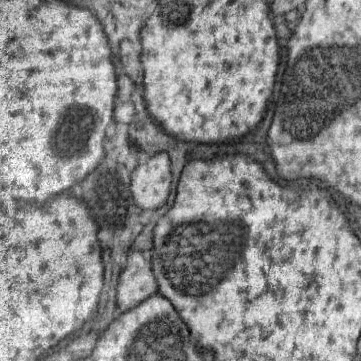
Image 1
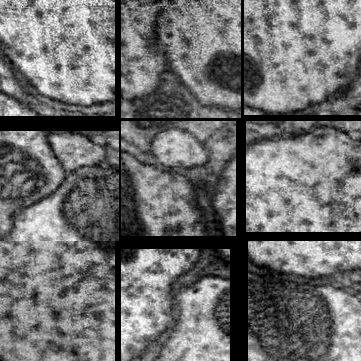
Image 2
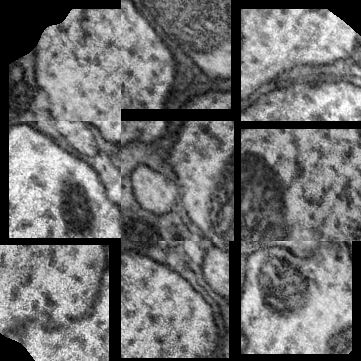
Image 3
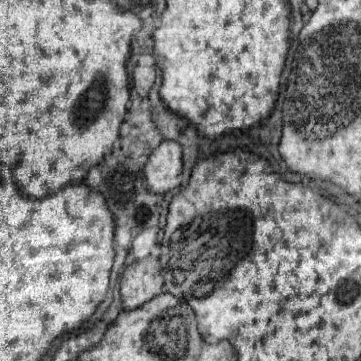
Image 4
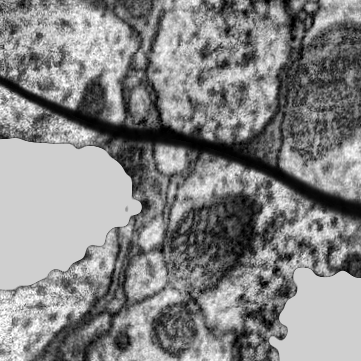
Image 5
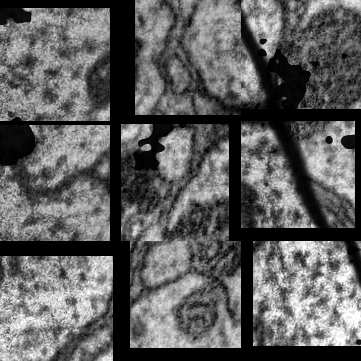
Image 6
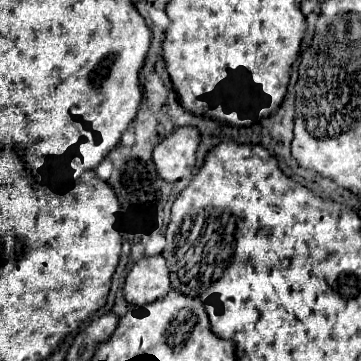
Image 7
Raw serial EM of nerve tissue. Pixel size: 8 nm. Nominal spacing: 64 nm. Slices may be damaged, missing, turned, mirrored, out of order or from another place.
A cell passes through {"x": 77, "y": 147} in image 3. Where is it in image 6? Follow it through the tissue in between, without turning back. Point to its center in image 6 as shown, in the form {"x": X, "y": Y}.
{"x": 179, "y": 77}

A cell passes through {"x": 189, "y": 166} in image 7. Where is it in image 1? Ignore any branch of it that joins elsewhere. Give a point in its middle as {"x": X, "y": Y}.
{"x": 151, "y": 185}

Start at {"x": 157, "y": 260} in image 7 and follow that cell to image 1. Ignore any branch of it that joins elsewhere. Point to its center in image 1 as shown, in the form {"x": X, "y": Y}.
{"x": 136, "y": 283}

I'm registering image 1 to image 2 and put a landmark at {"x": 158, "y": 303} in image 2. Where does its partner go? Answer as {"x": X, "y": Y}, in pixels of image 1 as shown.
{"x": 295, "y": 196}

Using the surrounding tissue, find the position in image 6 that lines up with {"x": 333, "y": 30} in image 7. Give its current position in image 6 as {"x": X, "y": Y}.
{"x": 319, "y": 26}

